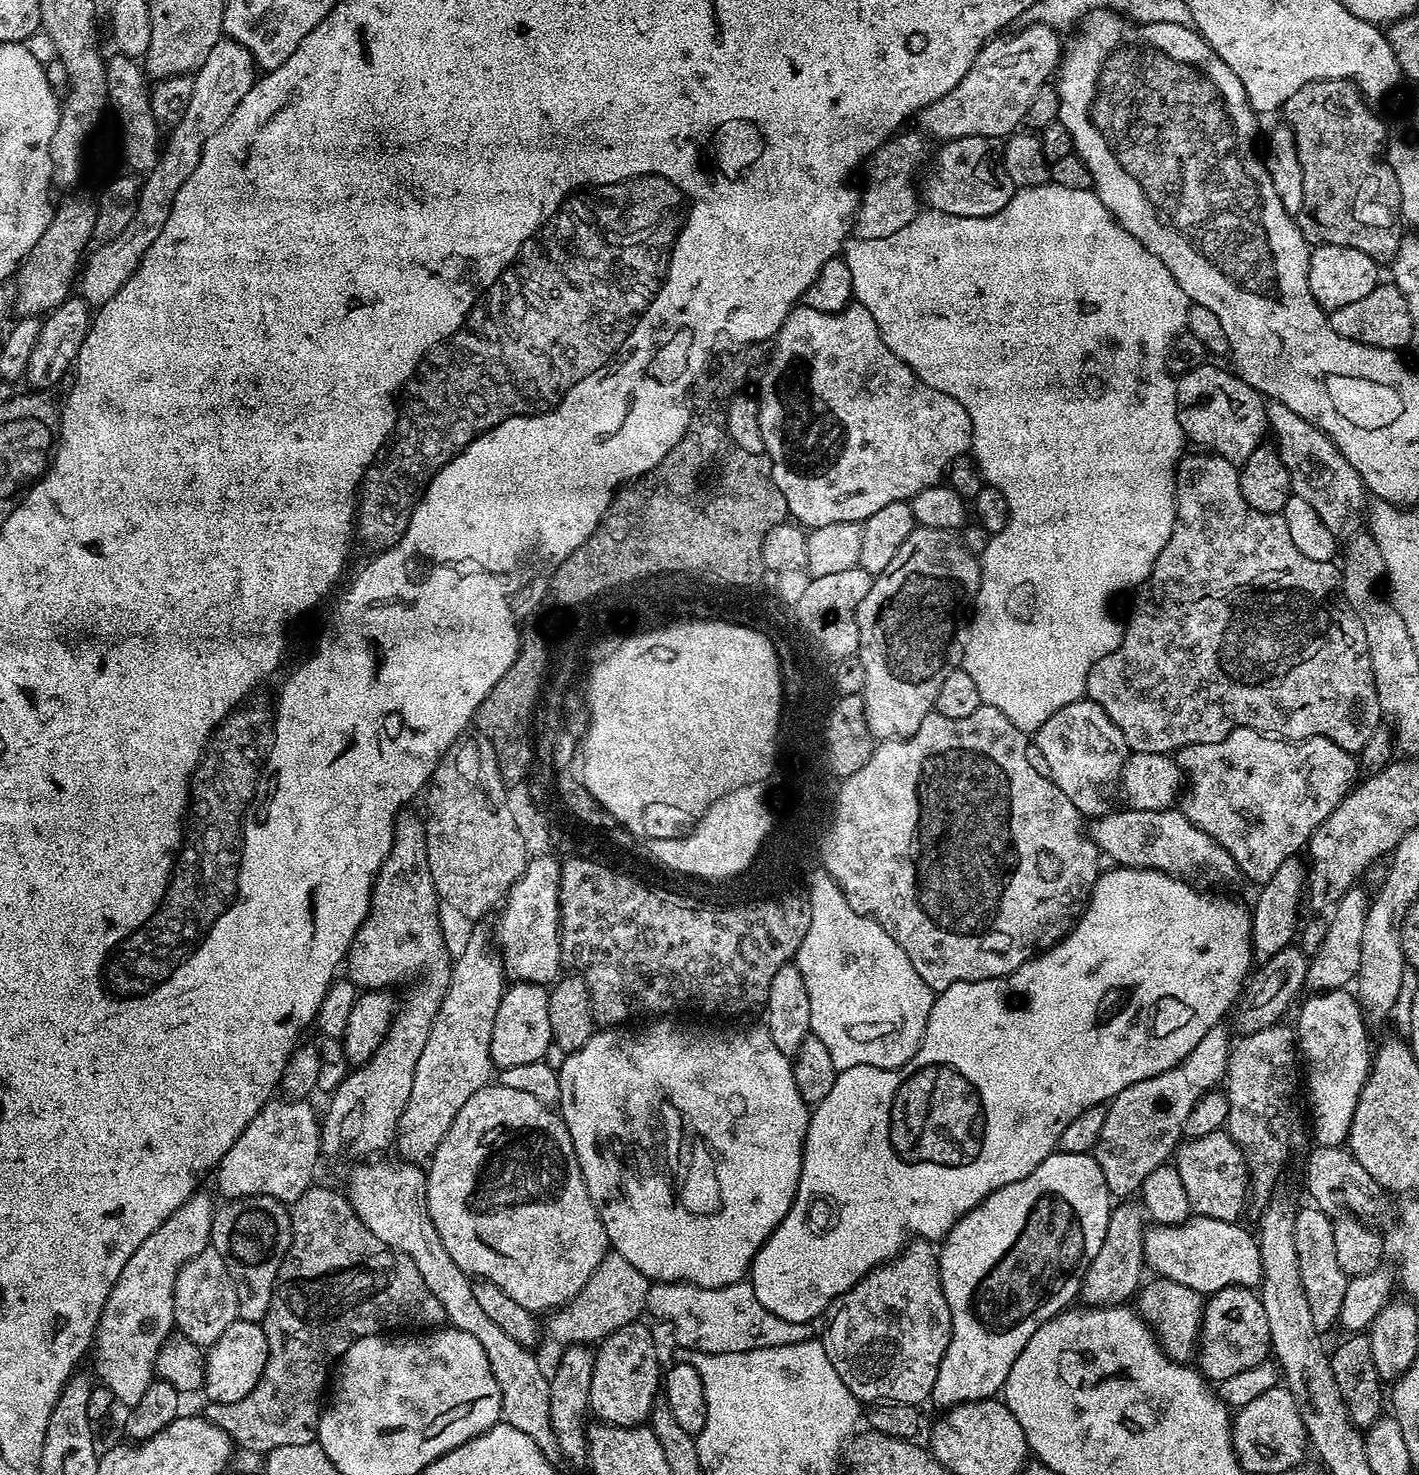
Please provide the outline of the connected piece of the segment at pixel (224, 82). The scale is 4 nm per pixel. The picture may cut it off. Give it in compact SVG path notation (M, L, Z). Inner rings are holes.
M221 38L213 46L210 54L206 54L206 62L197 68L192 76L190 102L180 119L171 125L169 134L163 141L160 156L156 165L143 177L144 185L136 196L134 218L126 222L122 234L110 242L95 247L87 253L78 276L78 292L89 305L105 304L138 270L146 250L154 246L154 238L162 234L162 226L166 226L166 218L170 218L170 206L174 206L174 194L182 190L182 182L198 166L198 158L202 154L204 144L234 114L234 106L250 90L250 86L258 79L258 69L252 56L238 42Z

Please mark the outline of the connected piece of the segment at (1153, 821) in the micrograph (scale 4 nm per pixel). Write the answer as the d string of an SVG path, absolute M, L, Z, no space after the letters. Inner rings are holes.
M1121 807L1121 812L1109 810L1104 816L1097 816L1091 821L1090 835L1092 841L1105 857L1112 859L1111 863L1125 868L1153 868L1159 872L1168 872L1172 876L1181 878L1191 877L1191 872L1196 872L1199 868L1209 868L1216 876L1221 876L1224 880L1232 880L1238 876L1238 869L1234 858L1219 844L1210 834L1198 830L1190 818L1186 818L1183 811L1175 807L1166 810L1138 810L1137 808Z

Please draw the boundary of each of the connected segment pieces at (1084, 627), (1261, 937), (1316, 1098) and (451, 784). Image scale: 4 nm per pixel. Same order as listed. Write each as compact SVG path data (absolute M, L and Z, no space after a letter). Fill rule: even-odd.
M1051 182L1042 186L1017 188L1015 194L1010 198L1010 202L1006 202L1006 206L1002 210L998 210L998 214L990 214L986 218L958 218L954 214L942 214L931 210L921 211L909 224L902 226L902 230L890 234L890 238L849 239L842 249L842 259L846 262L846 266L850 266L852 295L855 303L861 304L863 308L870 310L870 314L874 314L874 322L878 322L882 342L886 342L886 346L890 346L892 353L906 366L910 366L912 373L922 382L926 382L926 386L934 386L934 390L942 390L942 394L950 394L950 398L954 398L962 406L962 410L966 410L972 423L970 455L979 466L985 485L997 487L1005 495L1009 506L1006 526L1000 533L987 537L988 545L984 548L984 556L982 552L979 557L980 585L976 599L970 608L970 623L966 628L967 636L964 641L962 667L966 674L970 674L970 678L974 678L974 682L978 682L978 694L983 703L994 706L994 710L1002 710L1002 714L1006 714L1006 718L1010 718L1010 722L1014 722L1014 726L1021 728L1025 734L1035 733L1036 729L1042 726L1042 722L1046 722L1046 718L1050 718L1055 712L1062 710L1062 706L1067 706L1075 700L1085 699L1090 670L1098 662L1098 658L1106 658L1106 654L1118 650L1124 637L1125 625L1121 621L1120 624L1116 621L1116 616L1112 613L1111 600L1119 592L1124 592L1127 588L1132 590L1143 584L1144 579L1151 574L1158 554L1162 554L1162 546L1166 546L1166 542L1170 542L1170 534L1174 530L1176 521L1176 466L1185 455L1186 437L1178 420L1176 380L1168 365L1170 360L1168 347L1171 346L1172 339L1179 332L1185 331L1190 307L1188 296L1182 290L1182 286L1178 286L1178 282L1174 282L1170 270L1166 270L1166 266L1162 266L1162 262L1154 254L1150 254L1150 250L1146 250L1146 246L1142 246L1142 242L1138 242L1138 238L1134 238L1134 234L1130 234L1124 229L1112 217L1110 210L1106 210L1106 206L1102 206L1095 191L1066 190L1066 186L1058 186Z
M1294 855L1278 870L1274 870L1274 878L1266 882L1260 889L1260 897L1256 905L1251 905L1252 913L1252 958L1257 965L1270 962L1274 954L1289 947L1297 939L1298 929L1301 927L1300 899L1306 896L1306 864L1299 855Z
M1333 990L1333 991L1330 991L1330 992L1321 992L1319 994L1312 994L1312 995L1309 995L1309 997L1310 997L1309 1000L1306 1001L1304 1005L1302 1005L1303 1003L1301 1003L1299 1005L1299 1008L1301 1007L1300 1008L1300 1017L1297 1018L1296 1024L1294 1023L1294 1036L1295 1036L1295 1039L1298 1041L1299 1055L1301 1057L1303 1057L1303 1059L1304 1059L1304 1056L1305 1056L1305 1058L1308 1059L1308 1064L1309 1064L1309 1068L1306 1068L1306 1096L1307 1096L1307 1092L1308 1092L1308 1104L1309 1104L1310 1107L1312 1107L1312 1136L1313 1136L1314 1139L1316 1139L1315 1143L1317 1145L1319 1145L1319 1147L1322 1147L1322 1148L1338 1148L1338 1147L1341 1147L1341 1145L1343 1145L1345 1143L1345 1141L1347 1141L1347 1139L1348 1139L1348 1131L1350 1130L1350 1122L1354 1118L1354 1106L1358 1106L1358 1098L1362 1094L1362 1086L1368 1080L1368 1070L1372 1066L1373 1053L1370 1051L1370 1044L1369 1044L1369 1048L1368 1048L1368 1028L1367 1028L1366 1025L1364 1025L1364 1023L1366 1023L1366 1017L1365 1017L1365 1015L1364 1015L1364 1013L1361 1009L1359 999L1357 999L1357 997L1355 995L1353 995L1353 993L1351 991L1348 991L1348 990Z
M460 737L456 740L455 743L448 748L446 754L435 768L435 772L429 780L424 796L424 799L426 798L426 812L428 814L428 816L425 814L424 818L425 832L427 834L427 862L430 865L430 874L434 880L437 897L447 907L449 905L460 915L472 920L476 920L486 915L494 905L497 907L507 897L507 893L509 889L512 888L514 882L522 873L525 872L525 866L528 865L528 861L530 859L529 845L526 844L519 831L514 827L513 819L510 818L510 812L502 806L504 802L500 800L500 802L496 802L496 804L494 804L494 802L490 802L490 804L488 804L488 800L486 800L484 792L480 790L480 786L482 786L482 784L476 784L476 780L474 780L474 778L484 778L484 776L496 776L496 768L494 768L494 762L492 762L492 750L490 750L490 746L488 746L488 741L489 740L480 740L480 742L476 742L476 740L471 739L470 742L467 742L464 737Z

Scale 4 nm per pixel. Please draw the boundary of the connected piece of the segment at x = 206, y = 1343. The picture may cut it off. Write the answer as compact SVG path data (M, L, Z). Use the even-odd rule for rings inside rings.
M204 1248L202 1254L182 1266L174 1282L174 1318L175 1331L205 1350L222 1338L222 1330L226 1330L226 1326L238 1319L234 1282L226 1270L226 1262L222 1262L222 1254L218 1254L216 1248Z

